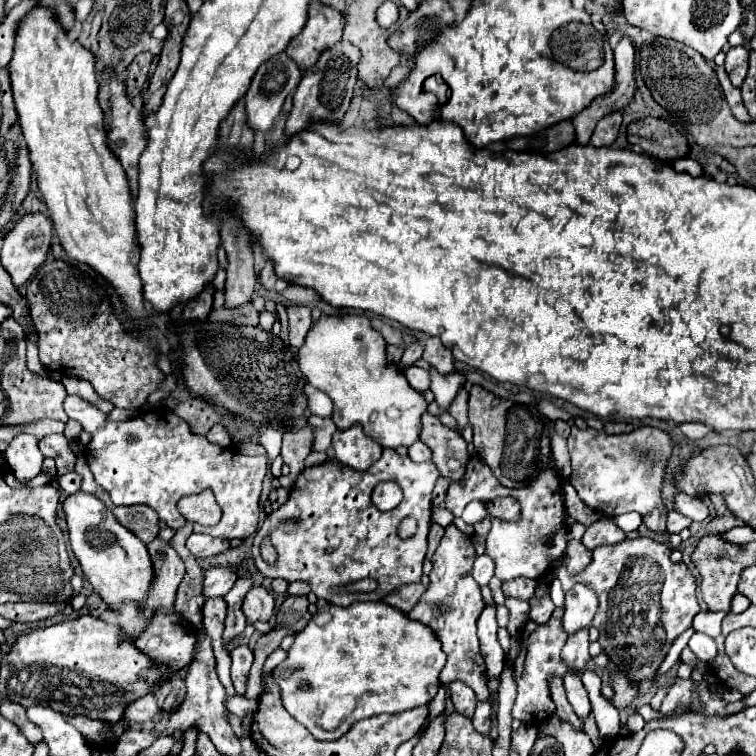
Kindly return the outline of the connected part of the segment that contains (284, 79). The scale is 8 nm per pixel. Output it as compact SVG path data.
M279 52L275 58L265 60L265 62L259 66L259 70L257 70L255 78L251 80L251 86L249 86L247 94L245 94L245 108L247 108L249 126L251 126L253 130L263 130L263 132L267 132L267 130L273 126L275 116L281 112L281 106L283 106L287 94L297 88L299 80L301 80L301 70L299 70L299 66L295 64L295 60L287 56L287 52Z

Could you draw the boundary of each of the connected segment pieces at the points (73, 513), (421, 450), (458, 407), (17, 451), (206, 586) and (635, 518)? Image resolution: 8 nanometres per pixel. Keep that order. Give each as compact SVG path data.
M77 490L63 500L63 512L69 526L71 550L75 552L85 578L91 582L103 602L109 608L119 608L129 600L143 604L153 576L145 544L115 520L111 510L99 498L83 490Z
M417 440L417 442L409 448L407 456L409 456L413 462L427 462L427 460L431 460L431 450L429 450L423 442Z
M461 390L461 392L457 394L457 398L455 398L455 402L453 402L451 408L449 408L449 412L453 414L453 418L457 420L457 428L459 428L459 430L465 428L465 426L469 424L469 416L467 416L467 398L469 398L469 394L467 394L465 390Z
M19 434L9 442L5 462L11 468L17 482L25 484L41 472L43 454L37 446L37 438L31 434Z
M209 568L203 578L203 596L205 598L223 598L235 584L237 574L229 568Z
M629 512L629 514L617 516L617 518L615 518L615 524L617 524L623 532L631 532L631 530L637 530L637 528L639 528L641 516L635 514L635 512Z

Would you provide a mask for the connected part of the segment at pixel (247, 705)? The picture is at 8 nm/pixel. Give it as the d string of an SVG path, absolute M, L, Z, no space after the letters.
M227 696L227 698L225 698L225 708L227 708L231 714L243 718L243 716L253 714L253 712L257 710L257 700L249 700L249 698L245 698L245 696L243 696L243 698L239 698L239 696Z

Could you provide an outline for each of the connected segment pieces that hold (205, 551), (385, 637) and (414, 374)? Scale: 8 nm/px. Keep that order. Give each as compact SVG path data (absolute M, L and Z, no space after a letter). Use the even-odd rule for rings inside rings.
M191 534L187 538L187 548L195 558L209 558L209 556L227 552L231 548L231 542L223 538L213 538L207 534Z
M353 602L351 606L343 608L343 606L335 606L335 604L327 604L325 608L321 608L321 612L329 612L331 620L323 626L317 626L315 618L309 620L309 624L295 634L295 642L293 646L287 650L287 658L273 670L273 678L281 690L281 702L283 708L299 722L303 724L317 740L339 740L357 720L361 718L369 718L375 714L395 714L395 712L403 712L403 710L411 710L415 706L423 706L429 704L433 700L433 696L439 690L439 672L445 666L445 654L439 646L439 640L433 638L433 630L419 624L419 622L411 622L403 612L395 610L393 606L387 606L385 602Z
M411 366L411 368L407 368L407 370L405 370L405 374L407 374L407 380L409 380L409 384L411 384L415 390L419 390L419 392L425 392L425 390L429 390L429 384L431 384L429 372L425 372L423 368Z

